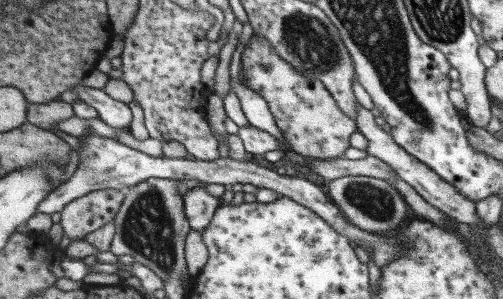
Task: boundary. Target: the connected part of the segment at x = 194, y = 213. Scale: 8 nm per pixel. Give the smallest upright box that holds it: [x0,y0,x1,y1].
[184,185,220,231]

